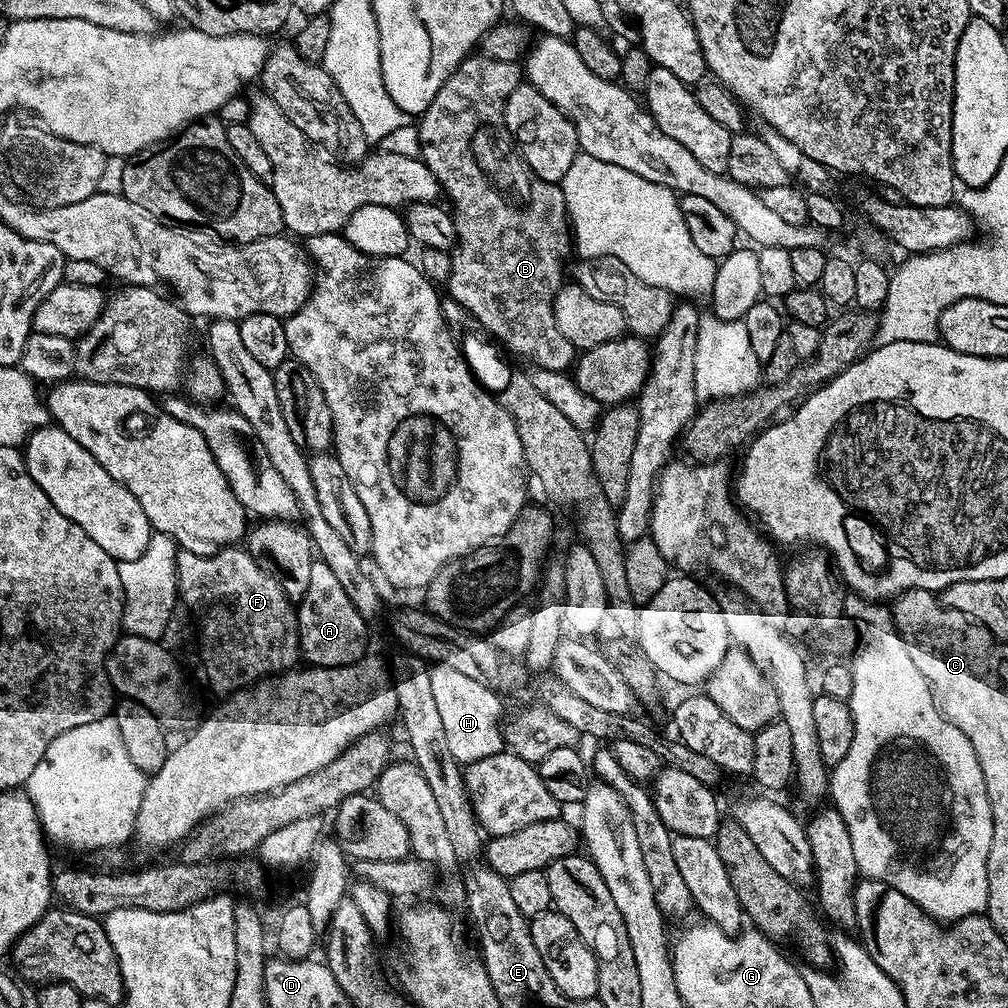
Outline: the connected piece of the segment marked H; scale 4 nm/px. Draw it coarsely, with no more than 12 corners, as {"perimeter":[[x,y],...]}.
{"perimeter":[[433,663],[446,746],[467,766],[505,751],[502,700]]}

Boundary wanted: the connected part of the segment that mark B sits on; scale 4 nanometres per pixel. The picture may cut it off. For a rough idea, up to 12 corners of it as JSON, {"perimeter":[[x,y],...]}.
{"perimeter":[[469,55],[418,120],[456,207],[449,297],[556,296],[559,183],[504,121],[519,63]]}

